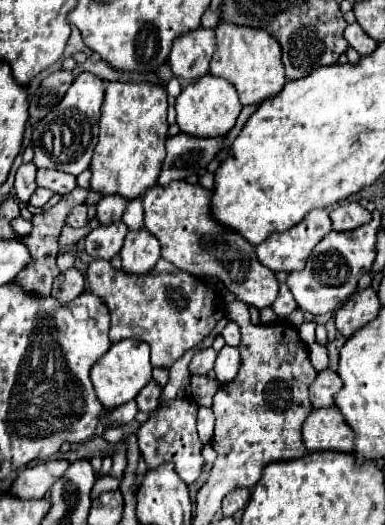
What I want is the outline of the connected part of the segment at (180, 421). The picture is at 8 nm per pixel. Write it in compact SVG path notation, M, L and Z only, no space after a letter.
M189 398L183 400L171 400L167 402L155 418L151 418L149 422L145 422L139 430L137 430L137 438L139 438L139 450L147 462L147 468L157 468L159 464L165 462L173 462L177 474L181 476L181 480L185 484L193 484L203 468L203 456L201 456L201 440L199 434L195 430L195 418L197 418L197 404Z

